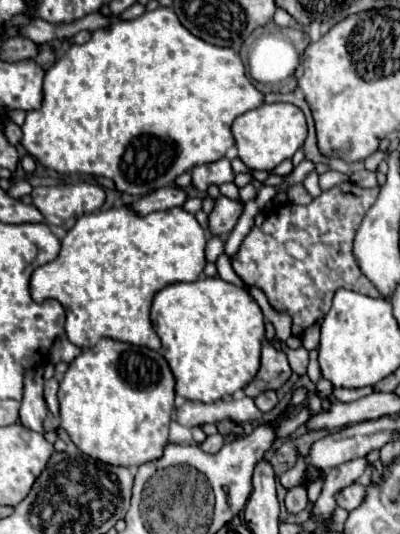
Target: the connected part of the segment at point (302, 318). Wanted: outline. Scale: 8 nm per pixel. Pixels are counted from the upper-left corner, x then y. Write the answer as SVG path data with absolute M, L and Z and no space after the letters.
M342 183L328 191L322 191L322 195L312 199L312 203L308 205L296 205L288 201L286 205L276 207L260 227L252 227L252 231L244 237L238 253L232 257L236 275L244 279L244 283L262 289L272 309L288 313L292 317L292 335L300 337L304 329L312 327L324 315L324 297L328 297L328 303L332 303L332 295L340 287L354 287L356 293L374 299L380 297L376 287L364 277L364 273L360 273L360 267L352 257L352 239L356 235L356 229L360 227L360 221L364 219L364 213L374 205L378 191L378 187L362 189L352 183Z

